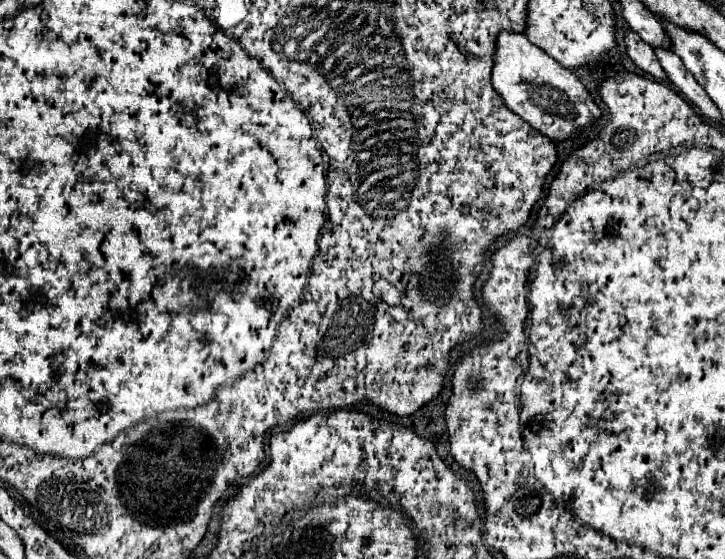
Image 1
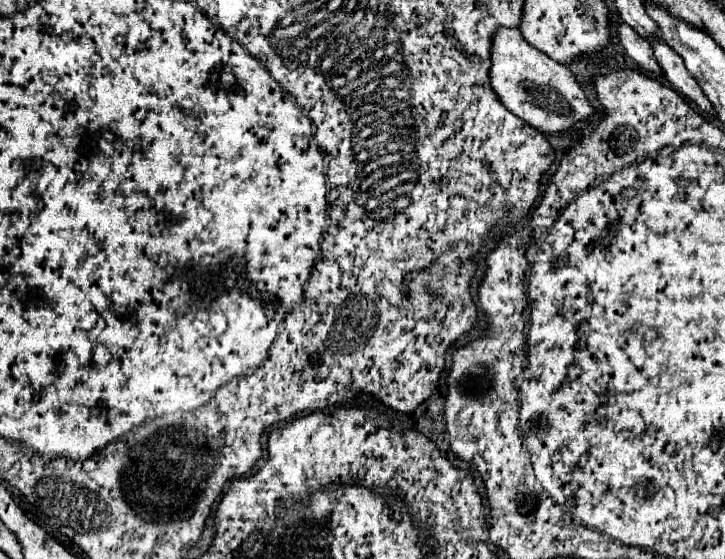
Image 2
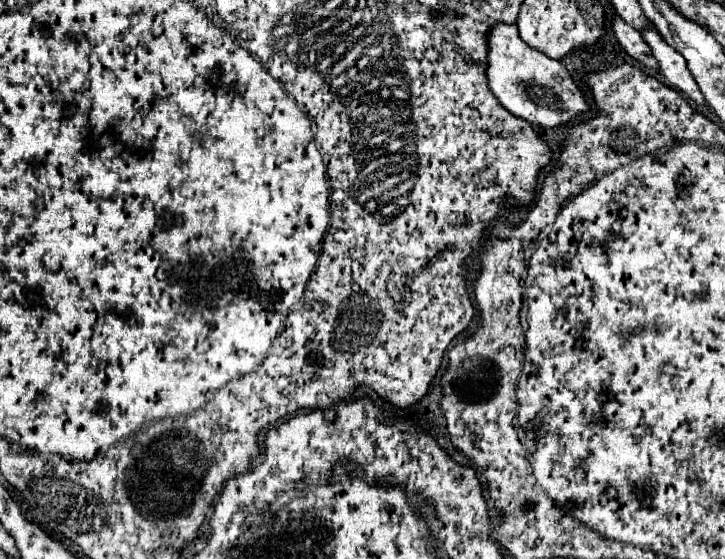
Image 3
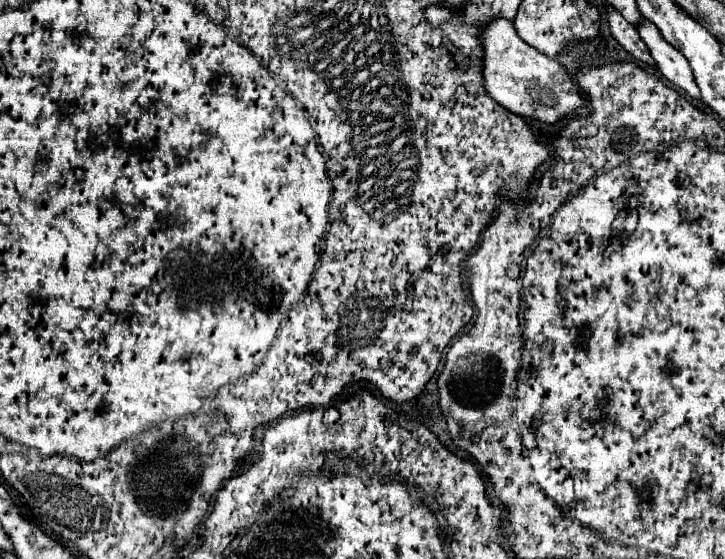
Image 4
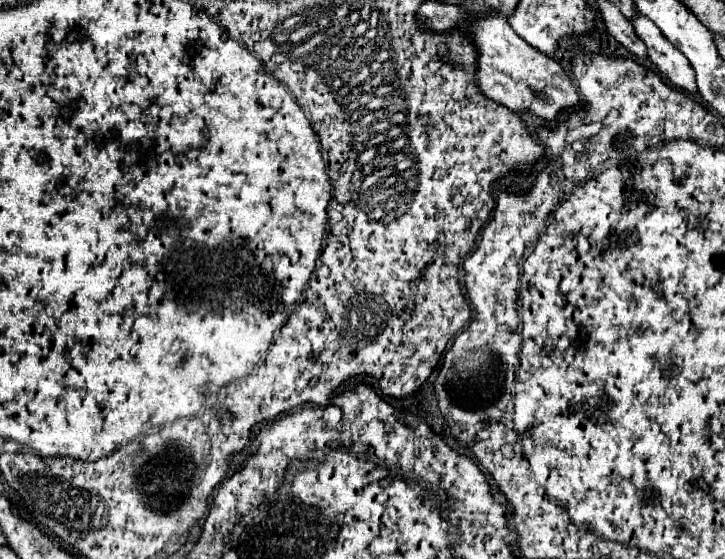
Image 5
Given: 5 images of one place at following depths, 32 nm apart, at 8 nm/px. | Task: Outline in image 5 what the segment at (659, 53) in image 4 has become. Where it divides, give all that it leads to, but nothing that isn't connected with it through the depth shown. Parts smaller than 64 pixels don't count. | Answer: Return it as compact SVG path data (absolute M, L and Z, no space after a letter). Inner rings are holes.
M636 10L636 20L630 20L634 30L638 32L638 38L648 48L648 58L658 66L658 70L674 84L688 92L696 90L696 78L692 72L692 66L688 64L688 58L672 44L664 34L656 28L652 20L648 20L644 14Z

